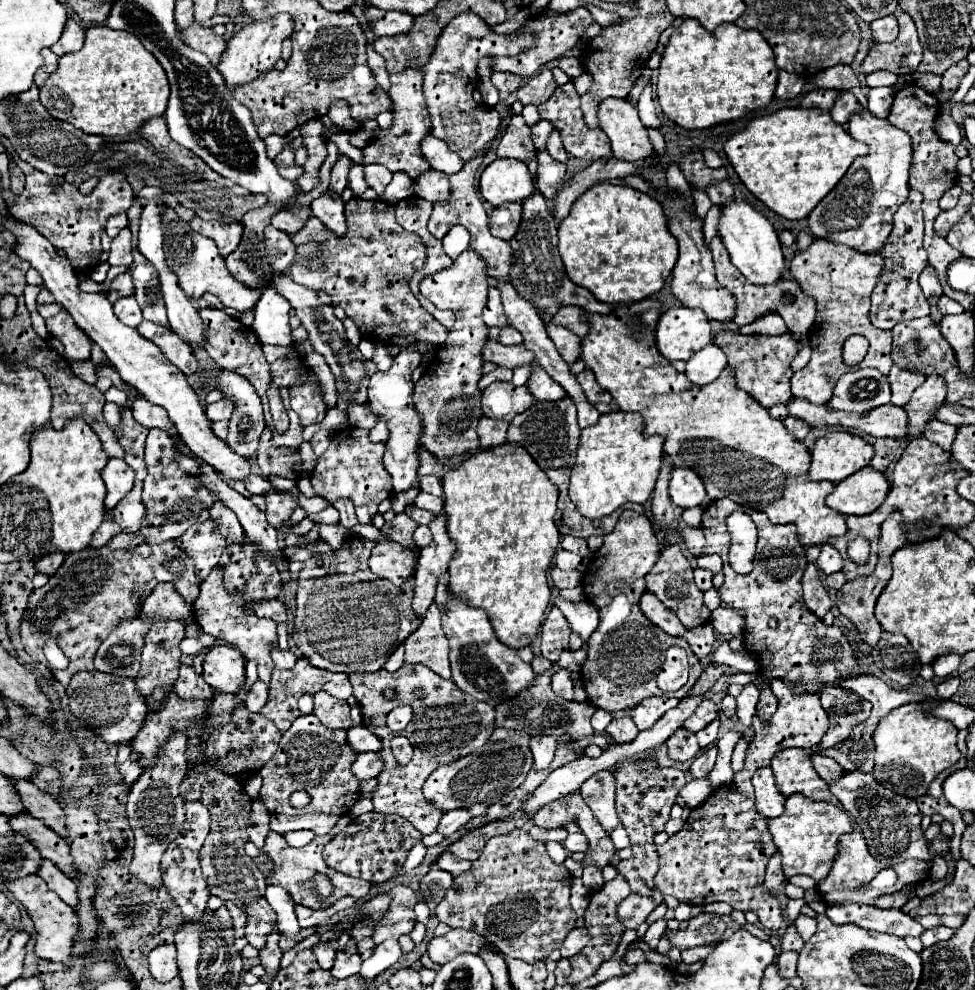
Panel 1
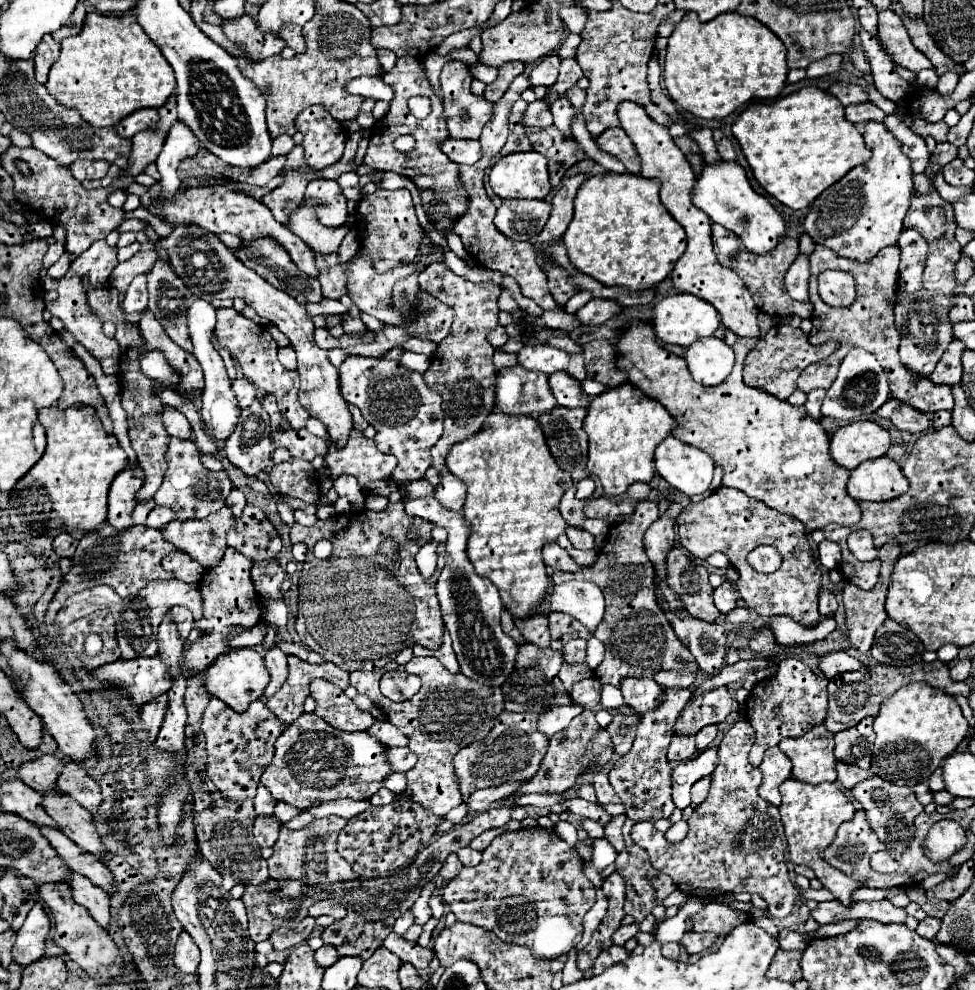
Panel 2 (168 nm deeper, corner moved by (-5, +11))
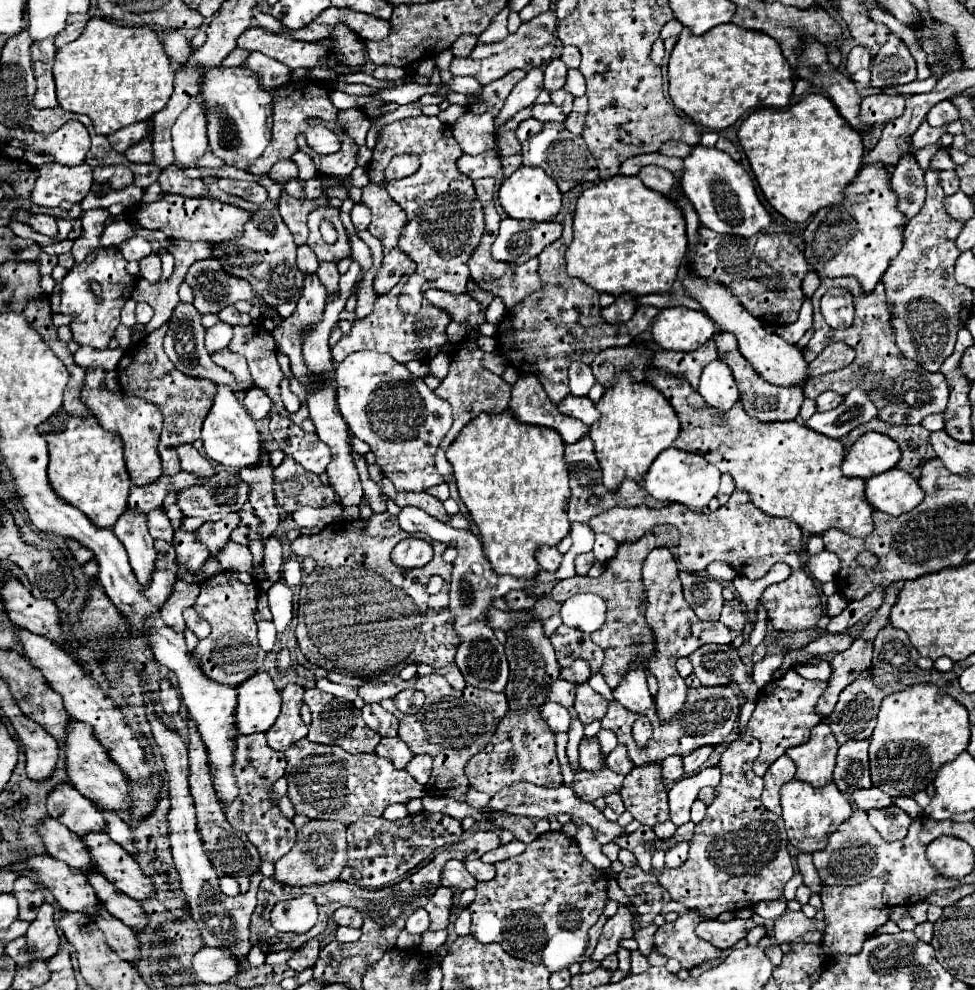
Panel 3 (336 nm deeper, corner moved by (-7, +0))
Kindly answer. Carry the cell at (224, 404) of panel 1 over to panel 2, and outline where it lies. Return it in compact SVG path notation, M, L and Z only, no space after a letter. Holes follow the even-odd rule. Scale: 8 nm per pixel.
M235 379L235 381L233 381L233 391L235 391L235 395L237 395L237 401L239 401L239 407L241 407L241 409L249 407L249 405L255 401L255 397L257 397L255 385L249 383L247 379Z

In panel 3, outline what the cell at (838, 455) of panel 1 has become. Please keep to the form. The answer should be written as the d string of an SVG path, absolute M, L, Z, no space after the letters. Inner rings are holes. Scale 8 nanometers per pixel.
M867 432L847 450L841 462L841 472L845 476L857 476L867 480L875 474L895 468L899 456L901 450L889 436L879 432Z

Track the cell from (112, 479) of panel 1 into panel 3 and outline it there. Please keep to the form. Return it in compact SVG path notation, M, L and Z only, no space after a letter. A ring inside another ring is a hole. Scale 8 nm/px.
M127 508L113 526L113 534L125 546L129 564L139 584L147 588L147 584L151 582L151 568L155 564L155 548L153 548L153 538L147 530L145 514L141 510Z

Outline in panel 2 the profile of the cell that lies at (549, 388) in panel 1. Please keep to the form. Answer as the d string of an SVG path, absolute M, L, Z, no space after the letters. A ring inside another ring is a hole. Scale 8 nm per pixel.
M553 373L549 375L549 387L561 407L577 409L577 407L589 407L591 397L583 393L583 387L579 381L571 379L567 373Z

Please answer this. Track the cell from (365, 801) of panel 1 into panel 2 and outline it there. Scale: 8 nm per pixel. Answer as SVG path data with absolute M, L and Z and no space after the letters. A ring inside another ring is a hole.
M385 787L371 797L371 805L389 805L389 803L393 803L393 801L395 801L395 793L391 793L391 791L385 789Z

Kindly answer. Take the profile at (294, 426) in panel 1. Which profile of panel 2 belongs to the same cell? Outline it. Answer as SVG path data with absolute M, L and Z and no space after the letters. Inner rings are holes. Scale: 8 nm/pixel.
M217 309L217 327L215 335L223 347L229 349L235 365L239 371L259 389L265 393L271 393L277 397L277 405L283 411L283 415L289 419L293 429L303 429L305 421L309 419L309 413L301 406L298 399L300 379L297 371L287 371L277 361L277 343L273 341L267 327L261 327L253 323L251 319L245 319L241 313L231 309Z

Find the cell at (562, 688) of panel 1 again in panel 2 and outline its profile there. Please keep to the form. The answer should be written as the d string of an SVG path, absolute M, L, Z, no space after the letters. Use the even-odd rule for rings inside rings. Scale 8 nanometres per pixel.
M589 677L575 683L571 691L573 703L581 705L583 709L595 709L599 705L599 695L601 695L601 683L597 681L597 677Z

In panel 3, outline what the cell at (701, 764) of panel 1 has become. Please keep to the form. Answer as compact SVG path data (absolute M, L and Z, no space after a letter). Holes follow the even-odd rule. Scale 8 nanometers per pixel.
M711 766L711 768L705 768L697 774L693 774L693 776L677 780L669 790L671 822L675 826L689 822L689 808L697 800L697 794L701 792L701 788L707 788L707 786L715 788L719 784L719 780L721 780L719 766Z

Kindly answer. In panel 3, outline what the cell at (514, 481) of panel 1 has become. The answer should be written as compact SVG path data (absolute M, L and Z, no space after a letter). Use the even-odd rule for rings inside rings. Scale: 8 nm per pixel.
M507 412L495 416L479 416L479 420L467 424L459 434L459 440L447 450L447 460L453 466L459 496L469 510L471 520L479 528L483 540L483 554L491 562L495 574L533 580L539 572L535 552L549 544L557 546L569 534L567 504L571 498L567 466L563 460L563 440L555 430L543 426L519 424L507 416Z

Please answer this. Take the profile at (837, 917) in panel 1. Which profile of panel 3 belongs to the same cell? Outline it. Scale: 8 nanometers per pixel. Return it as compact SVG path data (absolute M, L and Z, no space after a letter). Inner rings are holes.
M785 910L777 920L775 920L775 930L771 936L765 936L761 940L761 946L771 946L771 944L787 944L793 942L795 938L807 934L807 932L825 932L827 924L817 918L807 918L803 912L791 912Z

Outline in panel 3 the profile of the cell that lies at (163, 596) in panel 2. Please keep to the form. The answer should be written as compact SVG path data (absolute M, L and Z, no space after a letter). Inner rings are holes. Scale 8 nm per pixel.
M155 572L151 586L143 590L143 596L155 604L155 608L163 608L163 604L169 600L175 584L175 572Z

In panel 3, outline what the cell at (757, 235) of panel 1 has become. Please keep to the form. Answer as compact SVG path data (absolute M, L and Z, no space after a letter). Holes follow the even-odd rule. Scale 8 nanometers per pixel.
M697 146L685 158L681 188L695 206L699 222L719 234L735 234L741 238L751 238L759 232L765 232L771 224L771 216L759 202L753 182L745 172L745 168L717 148Z

